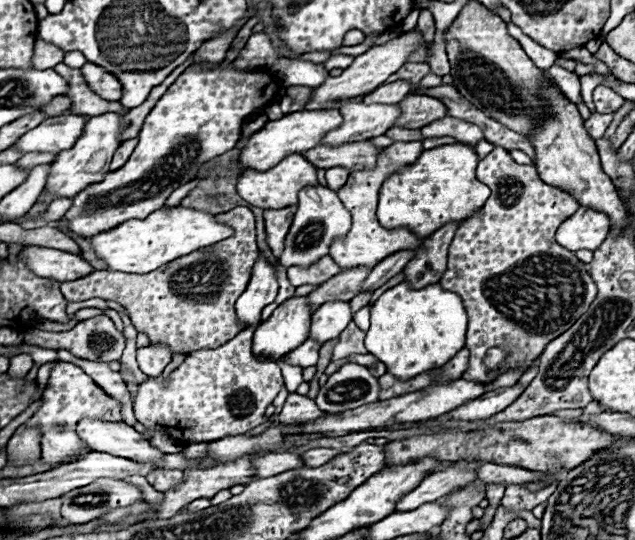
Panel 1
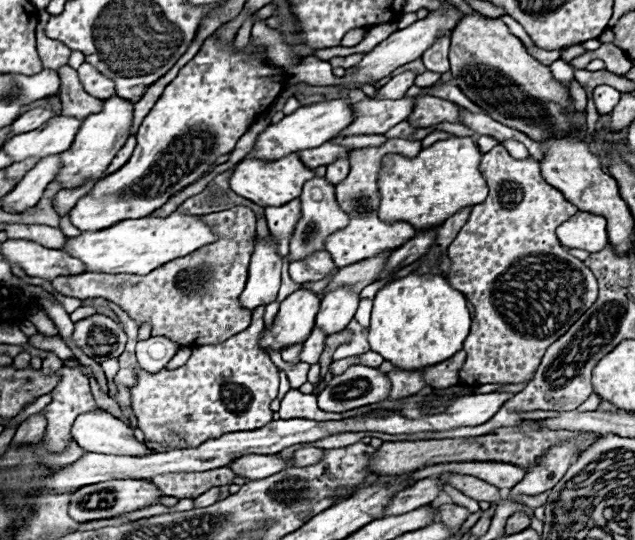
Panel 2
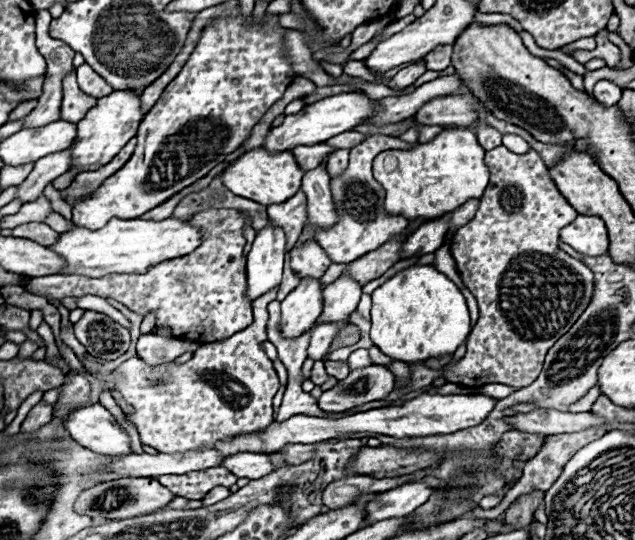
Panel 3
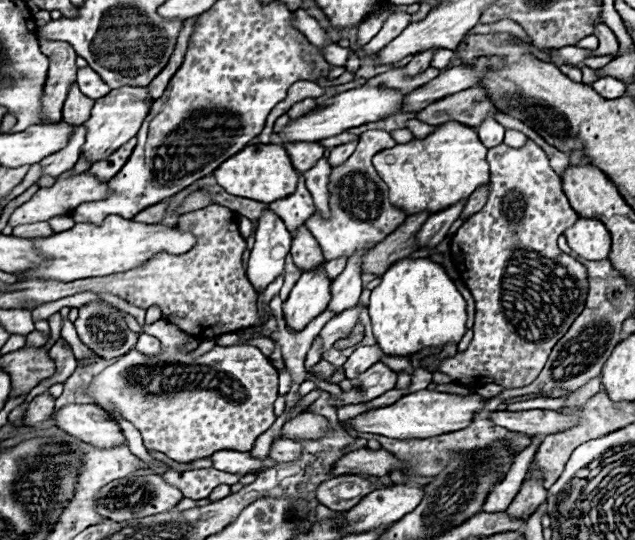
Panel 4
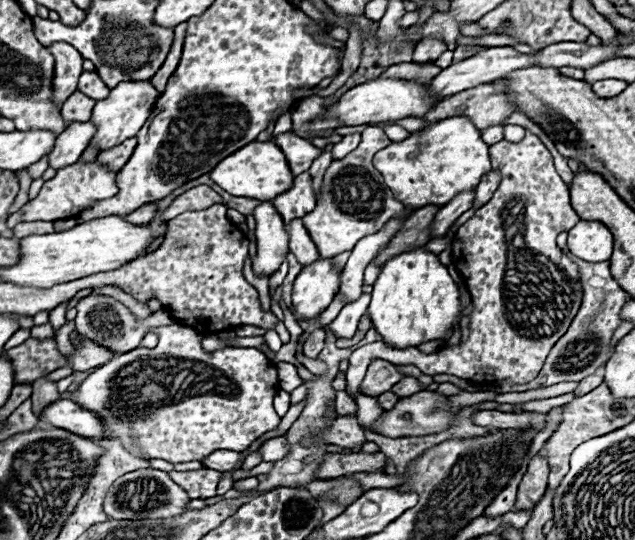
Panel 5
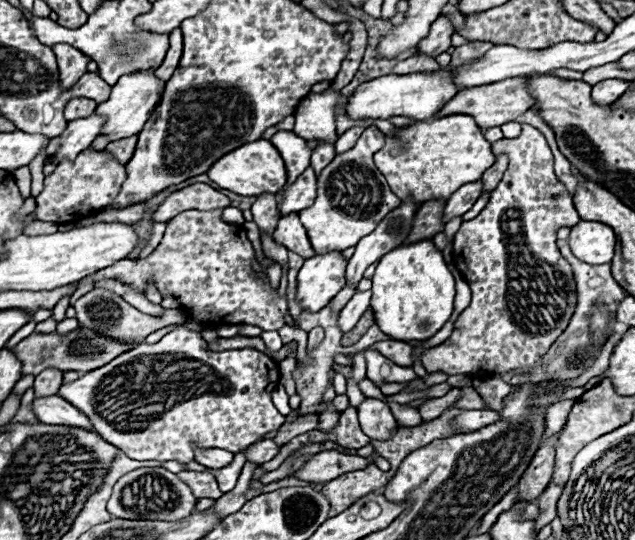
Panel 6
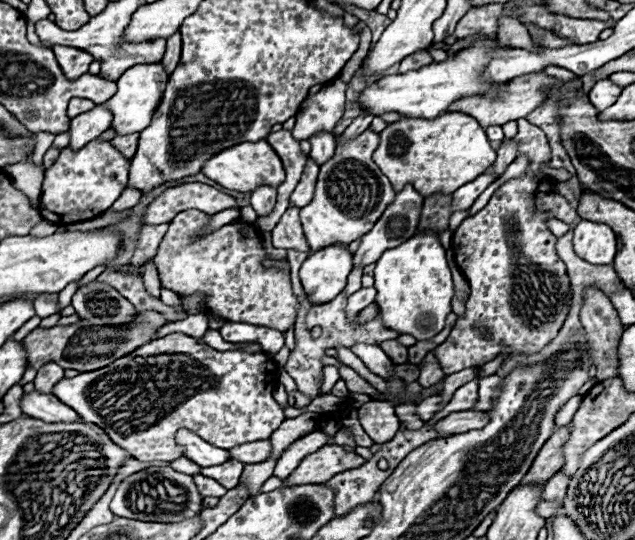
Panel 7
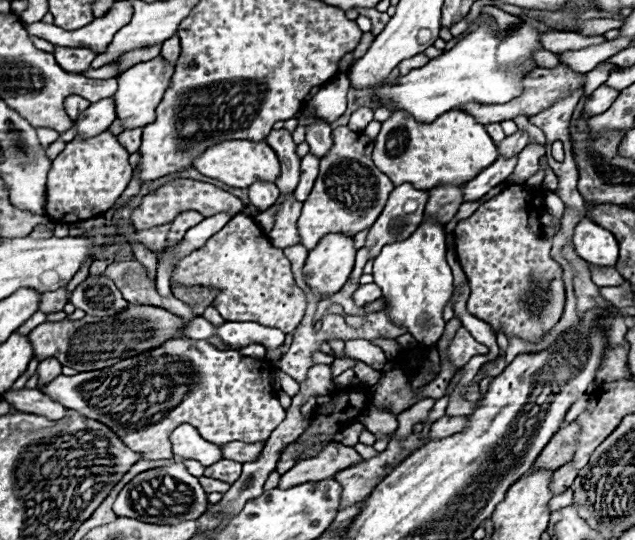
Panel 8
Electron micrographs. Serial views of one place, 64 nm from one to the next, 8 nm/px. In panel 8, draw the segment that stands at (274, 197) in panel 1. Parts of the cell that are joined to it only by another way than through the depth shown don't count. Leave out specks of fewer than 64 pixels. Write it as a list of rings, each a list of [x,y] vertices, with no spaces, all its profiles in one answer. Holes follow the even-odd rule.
[[[252,140],[218,142],[218,144],[206,148],[206,152],[202,152],[198,158],[194,158],[192,166],[200,174],[204,174],[208,178],[216,178],[216,180],[220,180],[228,186],[234,186],[234,188],[248,188],[256,180],[274,182],[276,176],[280,174],[278,158],[276,158],[274,150],[266,142],[252,142]]]

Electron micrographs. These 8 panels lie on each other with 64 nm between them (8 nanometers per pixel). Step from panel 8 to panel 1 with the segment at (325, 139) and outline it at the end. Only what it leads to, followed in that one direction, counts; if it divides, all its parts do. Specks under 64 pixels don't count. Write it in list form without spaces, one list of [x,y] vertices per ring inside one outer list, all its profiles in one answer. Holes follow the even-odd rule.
[[[314,184],[300,190],[298,198],[298,212],[294,216],[294,222],[290,226],[290,232],[286,236],[284,254],[278,258],[282,266],[310,266],[318,258],[328,254],[330,242],[338,236],[344,236],[350,230],[350,214],[338,200],[336,192],[328,186]]]

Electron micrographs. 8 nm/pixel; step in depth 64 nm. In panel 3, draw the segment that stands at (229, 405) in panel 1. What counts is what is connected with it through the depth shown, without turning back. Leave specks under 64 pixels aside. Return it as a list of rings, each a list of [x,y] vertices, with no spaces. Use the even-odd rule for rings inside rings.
[[[272,288],[270,292],[262,294],[258,300],[254,300],[254,322],[250,328],[222,340],[222,342],[210,342],[202,344],[194,358],[182,364],[164,362],[160,366],[150,366],[142,358],[132,356],[130,360],[122,362],[114,370],[110,370],[112,388],[120,394],[120,398],[134,408],[132,414],[126,414],[128,420],[138,428],[142,444],[152,446],[162,454],[186,454],[190,450],[200,452],[202,448],[214,448],[218,442],[224,442],[226,438],[234,438],[240,434],[252,434],[260,432],[262,428],[268,428],[270,422],[274,422],[274,408],[272,398],[276,396],[280,388],[278,374],[272,366],[272,360],[264,354],[260,344],[266,340],[266,324],[268,324],[268,302],[276,300],[278,288]]]

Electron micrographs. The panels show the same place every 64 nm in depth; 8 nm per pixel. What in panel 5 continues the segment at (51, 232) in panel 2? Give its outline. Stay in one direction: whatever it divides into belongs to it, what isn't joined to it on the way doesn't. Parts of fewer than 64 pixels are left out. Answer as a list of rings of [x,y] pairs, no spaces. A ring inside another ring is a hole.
[[[20,222],[14,226],[14,232],[18,238],[32,236],[32,234],[50,234],[54,232],[54,224],[52,222]]]

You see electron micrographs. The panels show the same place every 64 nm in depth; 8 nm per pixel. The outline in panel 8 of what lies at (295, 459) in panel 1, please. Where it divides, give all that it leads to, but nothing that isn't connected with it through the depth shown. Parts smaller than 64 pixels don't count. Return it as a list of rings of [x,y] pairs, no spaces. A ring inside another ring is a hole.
[[[180,424],[178,428],[174,428],[170,442],[176,458],[198,460],[202,466],[210,466],[222,460],[220,448],[216,444],[210,444],[208,440],[202,440],[202,436],[198,436],[198,430],[190,424]]]

